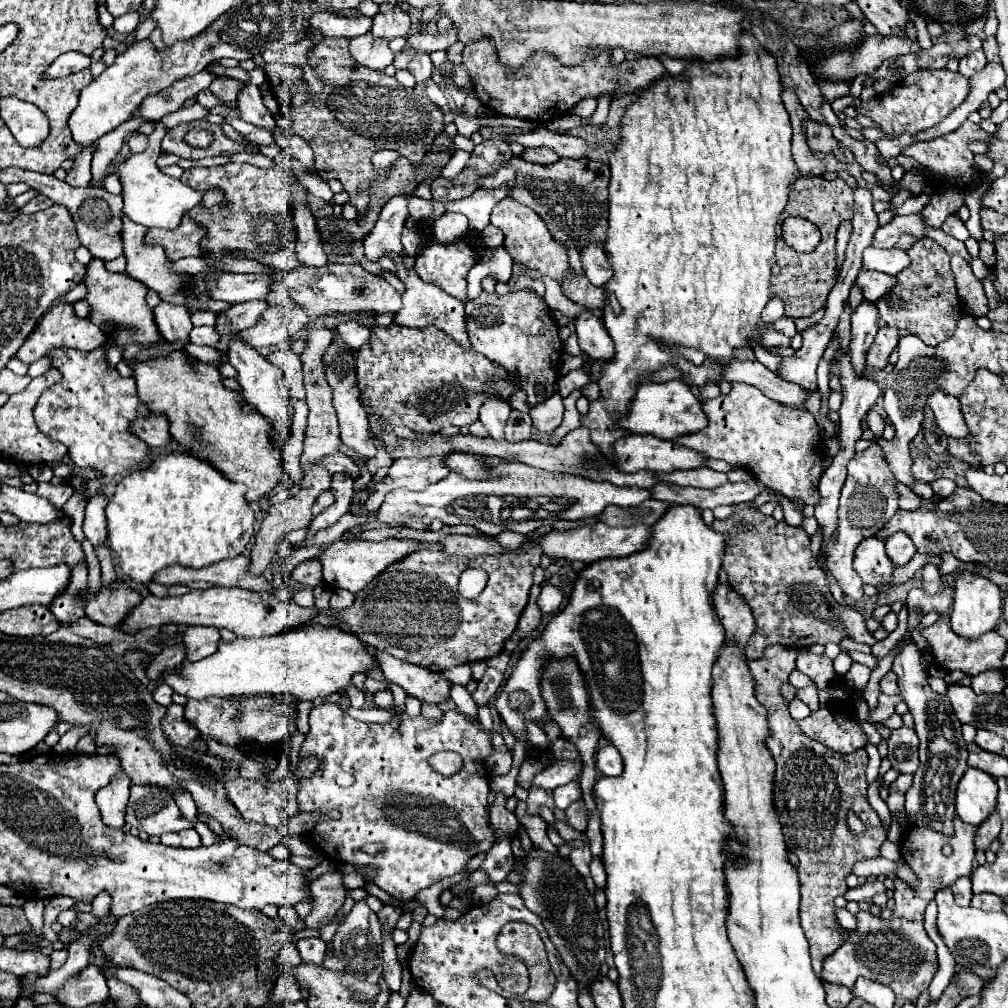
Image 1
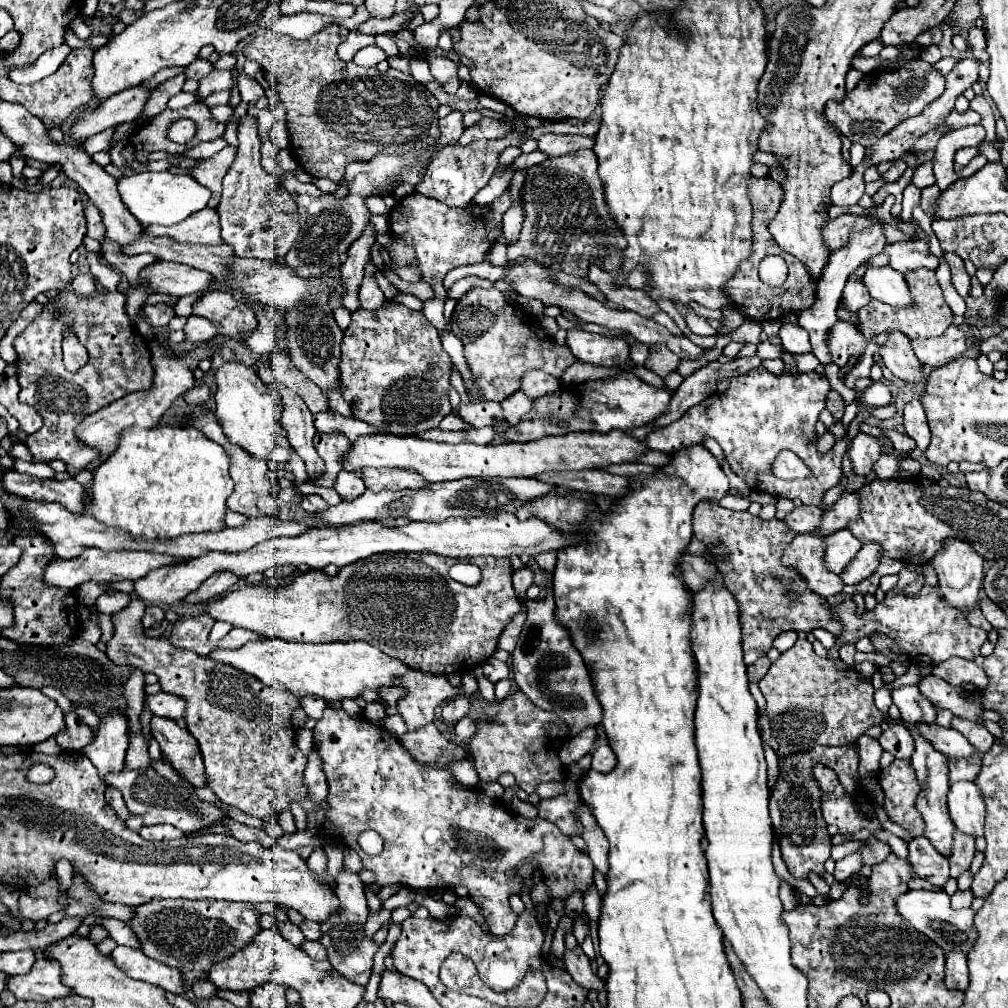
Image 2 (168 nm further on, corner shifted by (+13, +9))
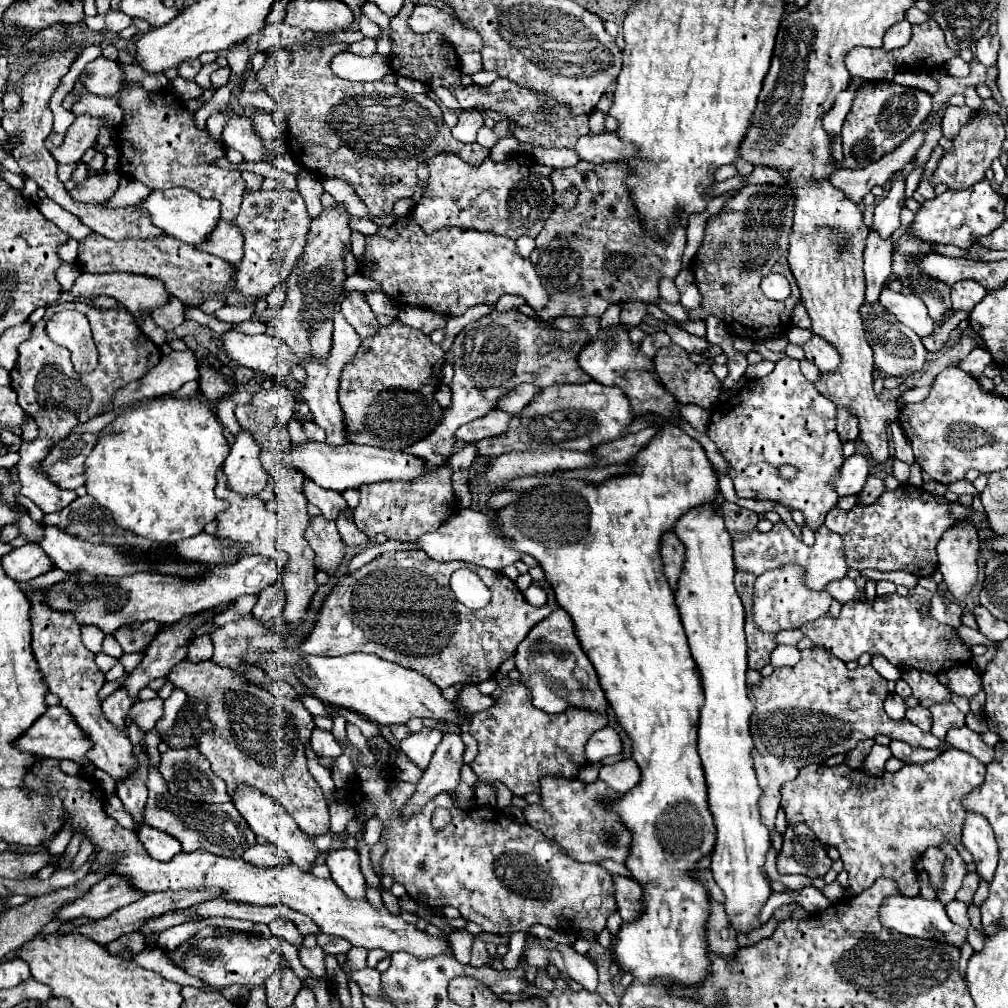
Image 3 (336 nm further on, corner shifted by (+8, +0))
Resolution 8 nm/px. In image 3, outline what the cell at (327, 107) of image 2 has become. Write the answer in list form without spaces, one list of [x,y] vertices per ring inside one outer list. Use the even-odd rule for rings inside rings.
[[[330,42],[330,44],[320,44],[320,46],[306,46],[306,44],[290,44],[282,48],[292,56],[290,64],[284,68],[274,68],[274,54],[278,54],[278,48],[272,48],[266,52],[266,64],[262,70],[258,70],[256,78],[260,84],[268,88],[268,94],[276,100],[280,110],[288,118],[288,150],[290,156],[296,160],[296,164],[306,170],[308,174],[316,178],[340,178],[348,182],[356,194],[366,202],[370,212],[374,216],[384,216],[392,212],[392,206],[396,200],[402,198],[412,198],[416,192],[424,192],[424,188],[418,184],[418,166],[422,162],[428,162],[432,156],[438,156],[442,152],[454,152],[458,154],[466,164],[482,164],[488,156],[490,150],[480,146],[478,142],[472,142],[472,146],[464,146],[458,142],[452,134],[450,128],[442,120],[442,110],[438,104],[428,96],[428,94],[408,94],[398,84],[386,84],[386,82],[350,82],[338,78],[332,68],[330,60],[346,52],[350,44],[344,42]],[[390,176],[392,182],[384,186],[384,178]]]

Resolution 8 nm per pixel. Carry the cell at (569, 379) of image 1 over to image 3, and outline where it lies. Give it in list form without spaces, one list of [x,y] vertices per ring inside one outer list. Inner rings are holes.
[[[518,384],[512,392],[508,392],[508,396],[504,396],[504,400],[500,400],[500,410],[522,412],[522,408],[526,408],[538,392],[540,388],[534,384]]]

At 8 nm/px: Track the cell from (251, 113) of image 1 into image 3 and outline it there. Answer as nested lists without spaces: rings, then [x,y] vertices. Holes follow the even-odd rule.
[[[244,190],[244,200],[240,206],[240,214],[234,224],[240,228],[244,236],[244,258],[238,264],[238,282],[236,288],[244,290],[246,296],[266,296],[272,288],[284,282],[306,246],[306,234],[310,228],[310,216],[304,204],[304,198],[296,190]]]

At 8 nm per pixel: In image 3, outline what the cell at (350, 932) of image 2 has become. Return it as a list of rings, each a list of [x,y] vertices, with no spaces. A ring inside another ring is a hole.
[[[342,848],[326,856],[326,864],[330,868],[332,880],[342,888],[348,898],[366,898],[366,880],[358,866],[358,852],[350,848]]]

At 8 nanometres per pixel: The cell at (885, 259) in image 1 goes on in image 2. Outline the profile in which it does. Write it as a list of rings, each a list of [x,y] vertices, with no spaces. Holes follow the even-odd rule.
[[[913,239],[913,241],[899,241],[899,243],[893,243],[893,245],[887,245],[885,247],[885,253],[891,257],[889,265],[895,269],[895,271],[913,271],[913,269],[931,269],[931,271],[937,271],[941,259],[935,257],[931,251],[929,251],[929,245],[921,239]]]

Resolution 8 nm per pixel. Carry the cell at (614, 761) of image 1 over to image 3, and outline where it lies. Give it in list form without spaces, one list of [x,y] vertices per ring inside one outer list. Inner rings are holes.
[[[632,758],[600,768],[600,780],[604,780],[618,794],[624,794],[630,788],[634,788],[634,784],[638,784],[638,778],[640,778],[640,768]]]

